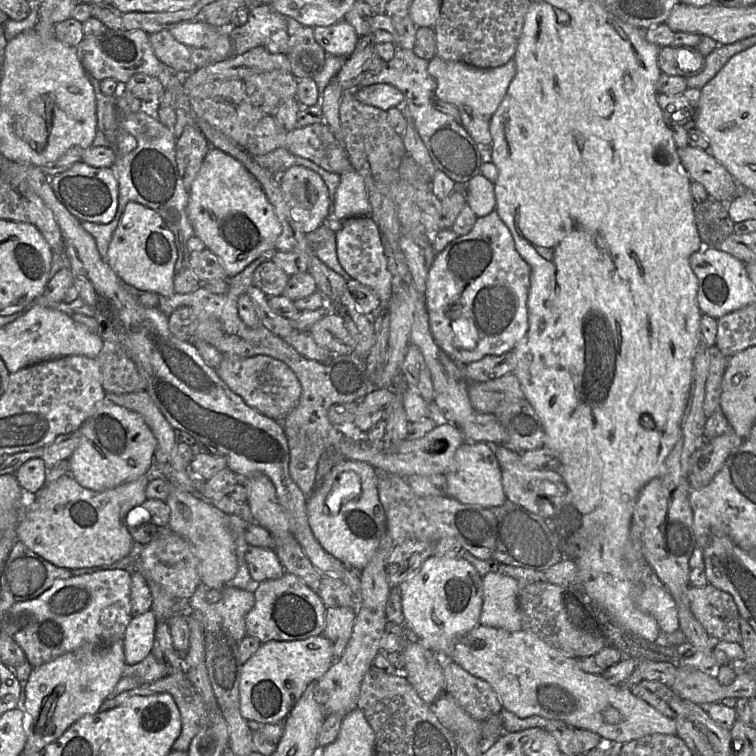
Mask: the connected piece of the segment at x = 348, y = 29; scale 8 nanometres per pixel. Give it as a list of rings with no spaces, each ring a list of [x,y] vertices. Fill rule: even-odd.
[[[345,19],[331,25],[312,27],[316,42],[327,54],[348,57],[359,39],[353,26]]]

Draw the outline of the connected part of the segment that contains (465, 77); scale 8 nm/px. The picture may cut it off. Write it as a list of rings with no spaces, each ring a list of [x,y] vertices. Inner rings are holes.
[[[439,56],[428,62],[427,70],[437,83],[435,95],[458,108],[460,123],[476,144],[491,145],[490,120],[516,74],[513,58],[506,64],[492,69],[480,69],[462,62],[447,61]]]

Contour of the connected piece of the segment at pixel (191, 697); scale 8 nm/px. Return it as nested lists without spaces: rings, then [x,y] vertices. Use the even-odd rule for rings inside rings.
[[[183,670],[182,672],[169,674],[168,676],[158,681],[145,683],[140,687],[124,691],[115,697],[108,698],[102,703],[99,711],[107,711],[114,709],[133,696],[146,696],[158,693],[170,694],[174,698],[181,716],[181,734],[173,743],[172,750],[187,752],[193,737],[203,727],[209,726],[209,706],[204,701],[202,696],[197,692],[193,684],[190,682],[185,670]]]

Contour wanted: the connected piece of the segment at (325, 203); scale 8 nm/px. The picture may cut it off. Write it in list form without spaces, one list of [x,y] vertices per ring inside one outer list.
[[[291,166],[281,175],[280,188],[304,233],[313,232],[331,215],[328,187],[315,171]]]

